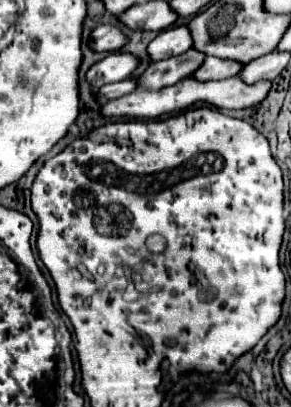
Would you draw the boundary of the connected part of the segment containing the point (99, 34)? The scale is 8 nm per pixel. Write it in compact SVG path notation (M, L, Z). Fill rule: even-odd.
M100 25L100 27L94 27L92 33L90 33L90 43L88 47L94 49L94 51L106 51L106 53L112 53L112 51L118 51L128 39L124 37L124 33L118 29L118 27L112 27L112 25Z

